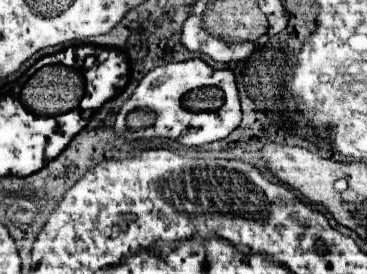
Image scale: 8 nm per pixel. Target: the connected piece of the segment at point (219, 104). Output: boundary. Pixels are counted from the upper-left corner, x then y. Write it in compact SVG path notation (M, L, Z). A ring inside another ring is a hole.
M191 58L185 62L171 62L159 66L143 76L133 96L123 104L115 120L115 132L123 134L127 140L135 138L171 138L188 148L201 147L203 144L227 138L241 124L241 104L239 90L235 84L235 74L231 70L213 70L201 58Z

